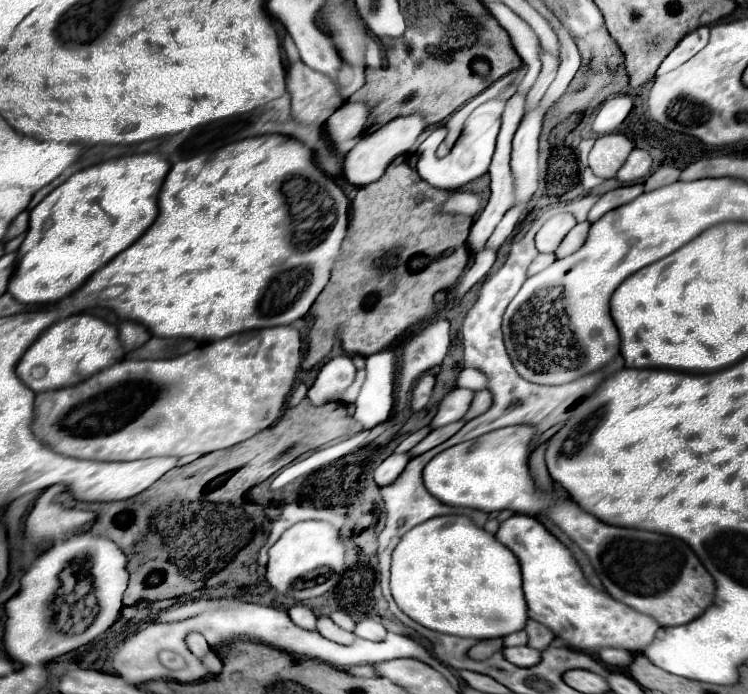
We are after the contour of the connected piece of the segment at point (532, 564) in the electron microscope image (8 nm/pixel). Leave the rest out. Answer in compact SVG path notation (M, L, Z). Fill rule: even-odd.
M513 515L501 523L495 537L509 547L521 563L529 617L553 629L553 633L571 647L589 655L595 655L603 647L621 647L631 653L641 653L661 629L653 617L633 611L625 607L625 603L617 603L609 593L589 585L565 545L535 517Z

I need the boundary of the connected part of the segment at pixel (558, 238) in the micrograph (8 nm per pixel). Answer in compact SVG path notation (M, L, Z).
M559 213L555 217L551 217L537 233L535 237L535 243L537 243L537 249L541 253L553 253L559 243L563 241L563 237L577 225L577 221L573 219L573 215L569 213Z

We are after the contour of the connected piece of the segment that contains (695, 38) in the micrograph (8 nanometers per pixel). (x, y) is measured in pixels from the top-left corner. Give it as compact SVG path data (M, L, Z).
M699 27L691 33L687 33L679 43L677 47L663 59L659 71L669 71L669 69L675 69L679 67L681 63L685 63L687 59L691 59L695 53L699 53L709 41L709 27Z

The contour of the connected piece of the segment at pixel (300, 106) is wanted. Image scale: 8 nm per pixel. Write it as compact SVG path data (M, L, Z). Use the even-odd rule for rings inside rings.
M301 61L291 63L287 89L291 93L291 117L303 125L325 121L343 105L335 83L327 75L305 67Z

